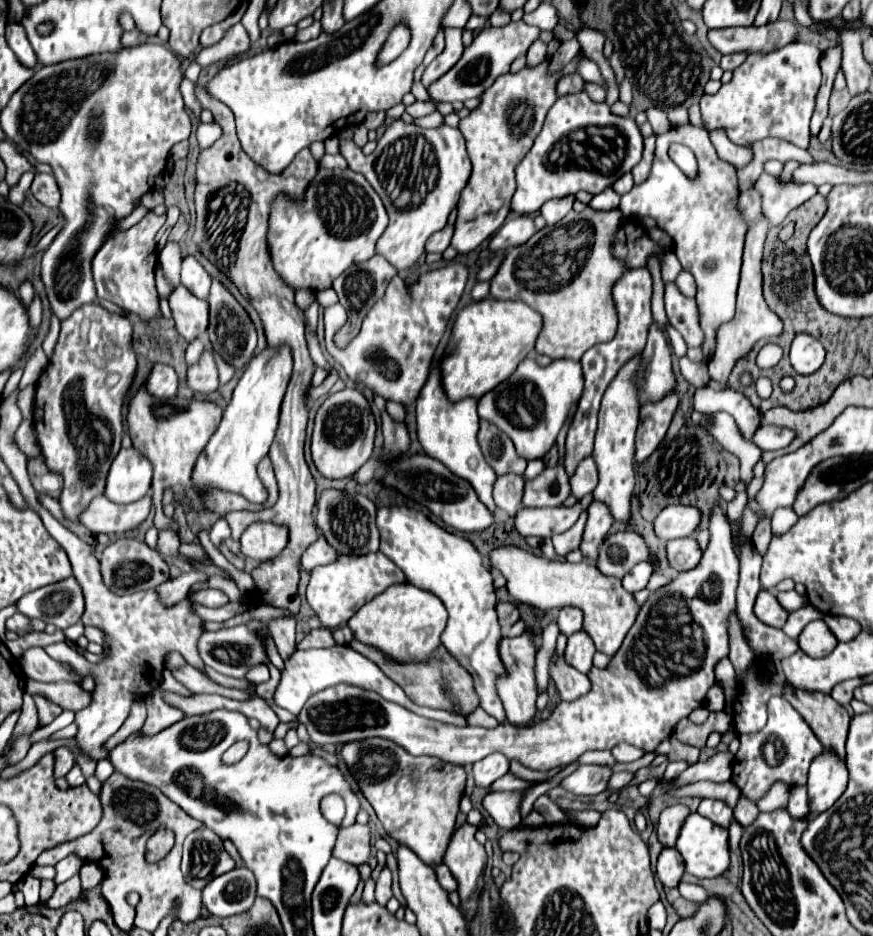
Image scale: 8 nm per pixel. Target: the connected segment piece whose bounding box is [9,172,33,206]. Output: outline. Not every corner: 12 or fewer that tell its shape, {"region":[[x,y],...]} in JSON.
{"region":[[33,174],[19,178],[19,182],[9,190],[9,200],[19,206],[27,194]]}

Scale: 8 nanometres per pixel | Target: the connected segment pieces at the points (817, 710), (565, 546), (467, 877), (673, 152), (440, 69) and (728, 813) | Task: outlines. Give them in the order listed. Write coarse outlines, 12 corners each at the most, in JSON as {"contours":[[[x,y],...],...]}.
{"contours":[[[783,688],[825,748],[845,756],[849,714],[829,694]],[[587,511],[573,528],[553,536],[557,554],[569,554],[581,546]],[[477,826],[453,834],[445,864],[459,882],[467,918],[475,916],[487,864]],[[671,146],[669,156],[687,176],[697,174],[695,156],[685,146]],[[445,28],[445,50],[425,68],[427,88],[463,52],[461,28]],[[703,798],[697,810],[727,828],[733,810],[723,800]]]}

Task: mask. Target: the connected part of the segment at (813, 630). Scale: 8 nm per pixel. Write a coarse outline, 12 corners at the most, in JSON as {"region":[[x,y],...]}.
{"region":[[823,620],[809,622],[799,634],[799,648],[823,658],[837,638]]}

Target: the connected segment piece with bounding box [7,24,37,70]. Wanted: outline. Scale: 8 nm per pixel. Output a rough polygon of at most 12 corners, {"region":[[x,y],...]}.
{"region":[[21,24],[7,26],[7,44],[25,68],[37,58]]}

